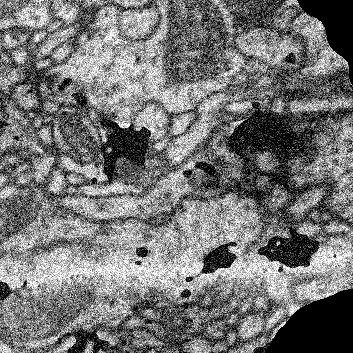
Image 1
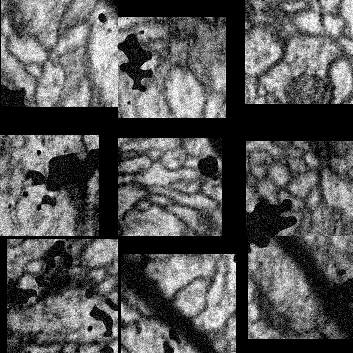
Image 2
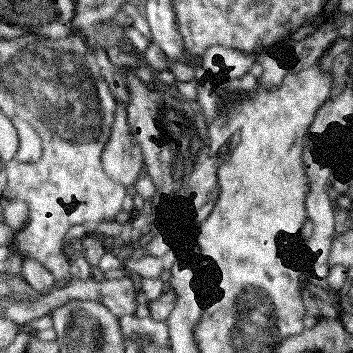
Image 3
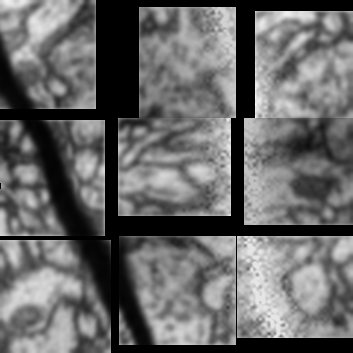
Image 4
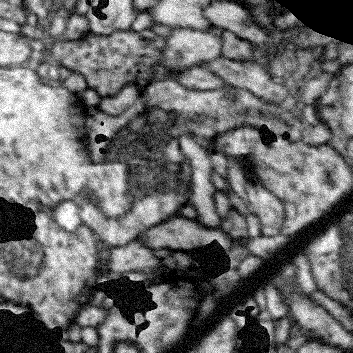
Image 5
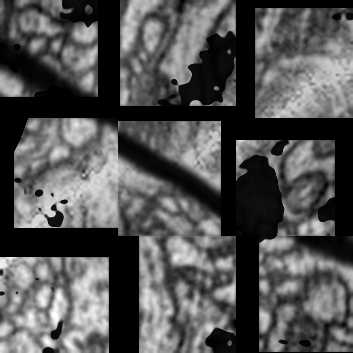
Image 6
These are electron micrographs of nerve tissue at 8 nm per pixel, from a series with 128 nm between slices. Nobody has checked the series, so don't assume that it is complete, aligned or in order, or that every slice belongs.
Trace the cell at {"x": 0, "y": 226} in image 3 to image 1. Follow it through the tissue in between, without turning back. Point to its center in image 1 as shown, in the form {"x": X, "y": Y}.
{"x": 14, "y": 38}

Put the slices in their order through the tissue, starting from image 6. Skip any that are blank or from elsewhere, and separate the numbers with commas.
6, 3, 1, 2, 4, 5

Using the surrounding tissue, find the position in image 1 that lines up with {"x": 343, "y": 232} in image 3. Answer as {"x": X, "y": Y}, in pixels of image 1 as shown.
{"x": 206, "y": 346}

